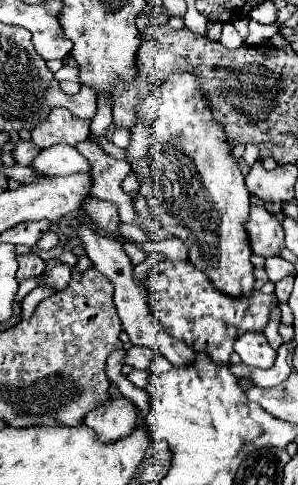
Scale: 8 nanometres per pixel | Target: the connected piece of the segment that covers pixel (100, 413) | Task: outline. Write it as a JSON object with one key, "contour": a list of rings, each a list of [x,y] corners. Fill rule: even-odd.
{"contour":[[[121,397],[121,399],[109,399],[107,403],[93,409],[93,413],[87,413],[85,425],[91,427],[97,437],[103,443],[115,443],[127,437],[135,429],[135,405]]]}

